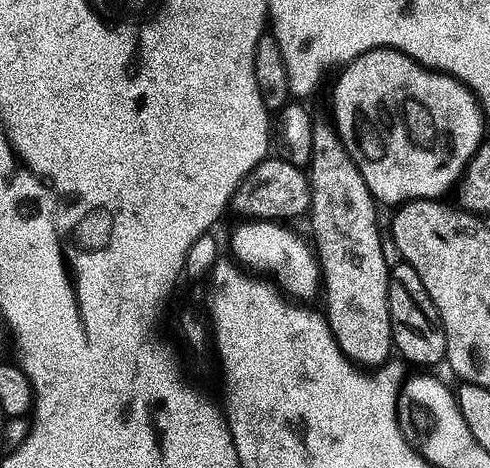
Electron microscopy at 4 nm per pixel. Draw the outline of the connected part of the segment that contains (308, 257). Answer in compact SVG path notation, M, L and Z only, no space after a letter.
M246 220L232 236L233 257L258 272L276 274L277 280L294 296L310 298L322 284L322 270L313 247L287 225L275 221Z

